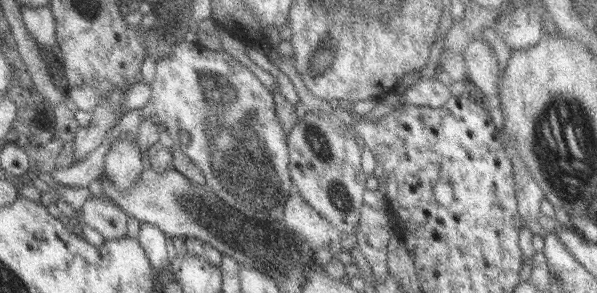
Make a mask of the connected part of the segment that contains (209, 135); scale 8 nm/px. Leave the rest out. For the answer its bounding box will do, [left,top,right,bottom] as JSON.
[52,41,293,221]

